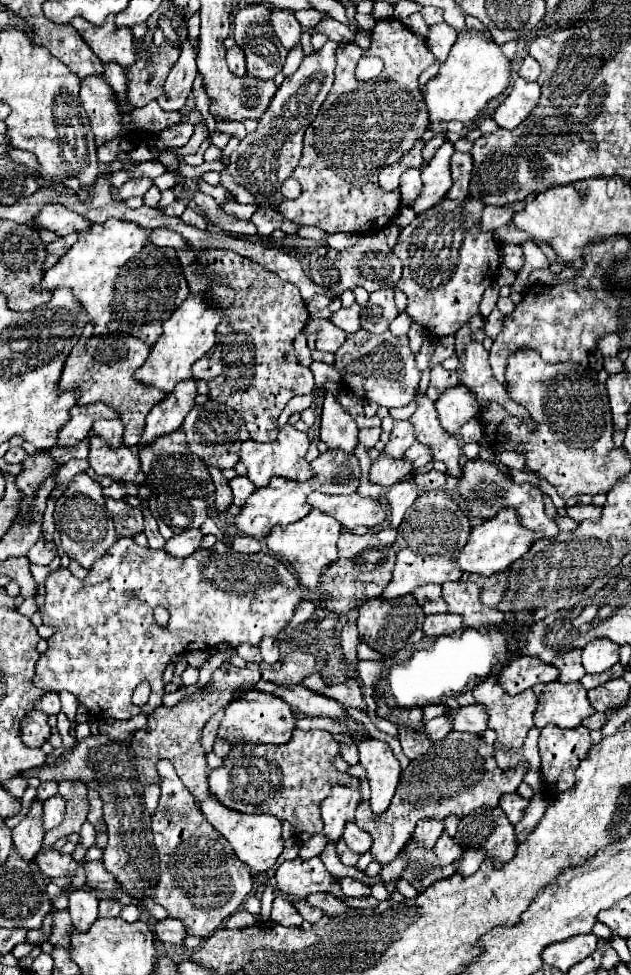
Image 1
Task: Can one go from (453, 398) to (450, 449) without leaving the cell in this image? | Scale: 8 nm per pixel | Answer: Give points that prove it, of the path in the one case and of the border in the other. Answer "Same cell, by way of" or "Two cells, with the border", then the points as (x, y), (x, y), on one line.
Two cells, with the border (434, 402), (436, 411), (438, 412), (438, 419), (441, 428), (445, 429), (446, 433), (449, 433), (453, 436), (457, 436)

